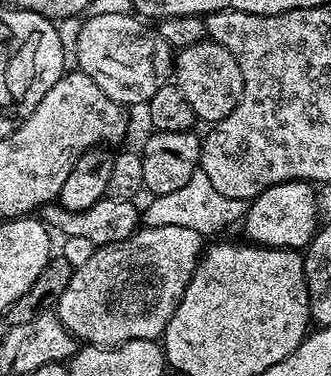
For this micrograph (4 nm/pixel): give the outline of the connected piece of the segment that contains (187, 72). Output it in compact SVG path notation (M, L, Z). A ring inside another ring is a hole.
M211 41L194 43L175 56L174 79L190 101L197 120L204 122L205 119L208 125L221 123L236 108L244 92L242 69L238 61L221 43Z

